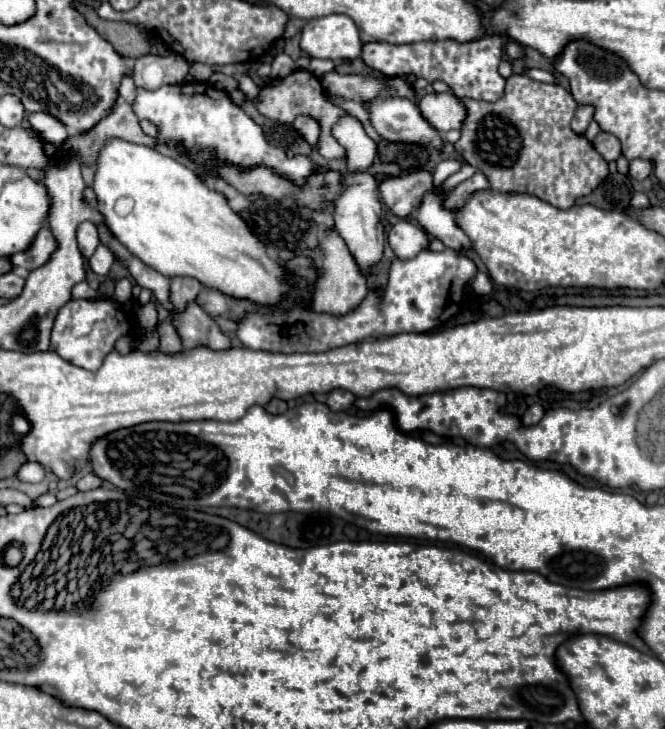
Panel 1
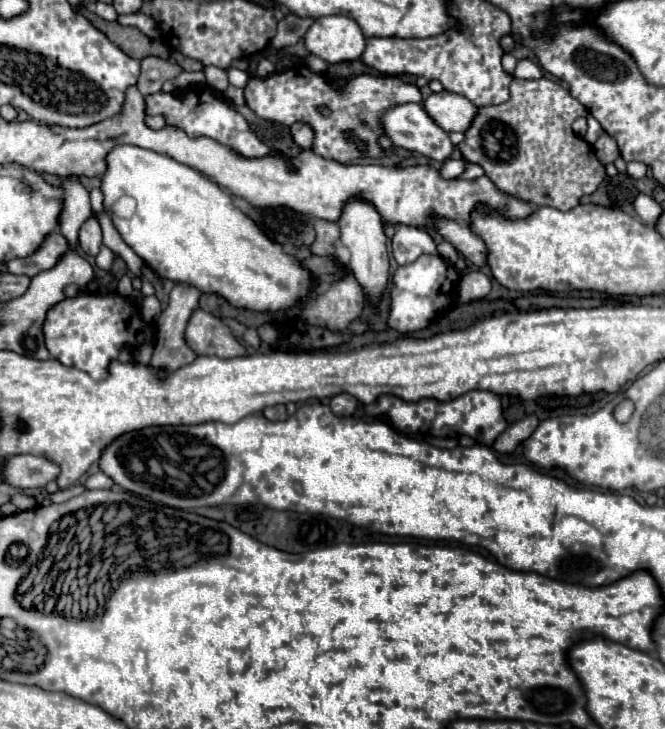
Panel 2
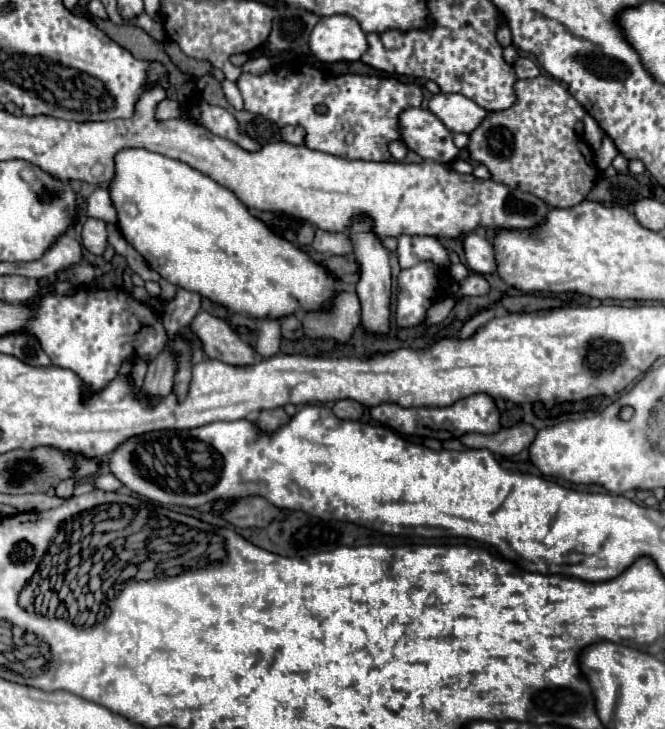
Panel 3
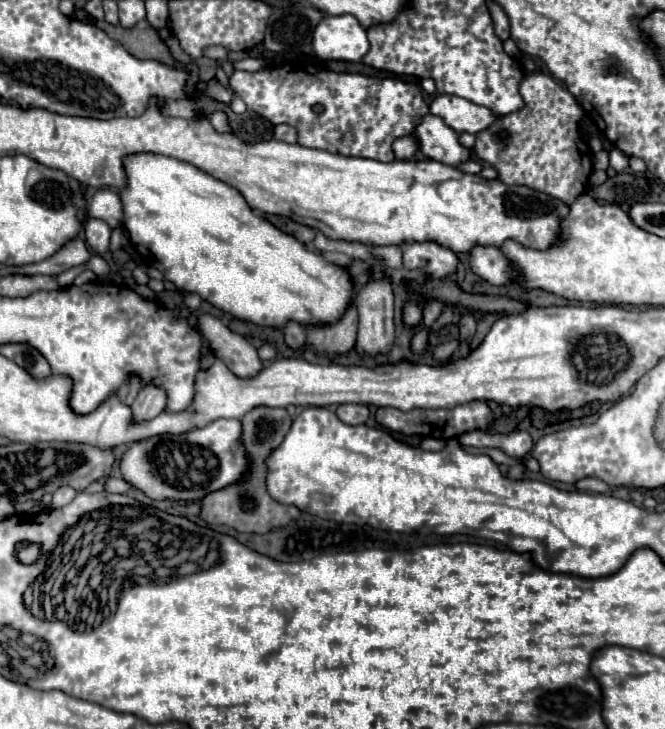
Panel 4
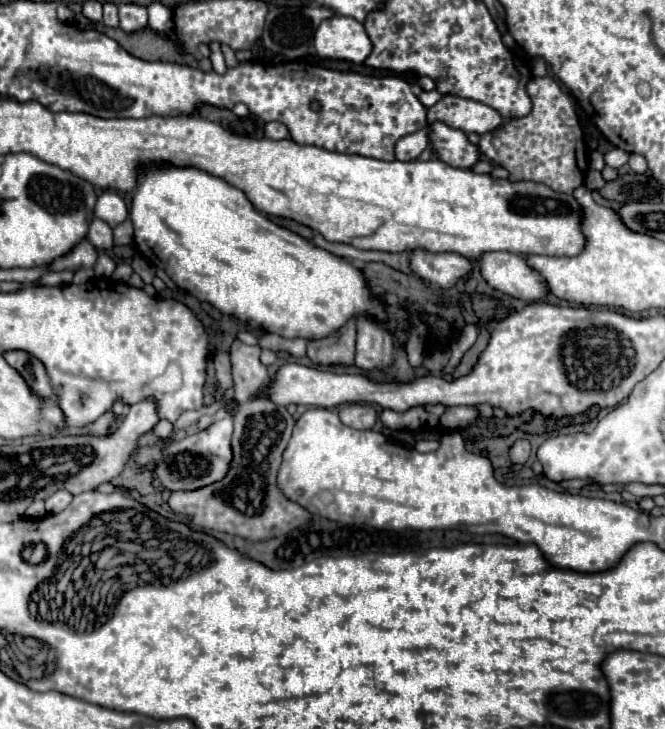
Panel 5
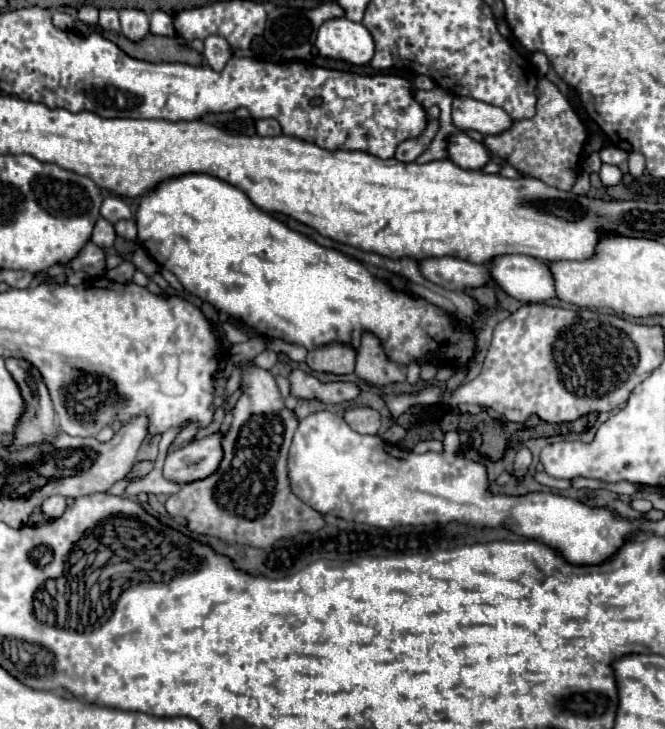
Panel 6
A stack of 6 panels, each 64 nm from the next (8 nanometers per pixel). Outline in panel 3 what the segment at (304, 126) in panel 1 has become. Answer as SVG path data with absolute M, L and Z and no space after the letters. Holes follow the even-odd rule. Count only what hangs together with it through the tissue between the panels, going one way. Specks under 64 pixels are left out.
M284 126L284 128L280 128L280 136L290 144L302 144L304 142L304 130L300 126Z

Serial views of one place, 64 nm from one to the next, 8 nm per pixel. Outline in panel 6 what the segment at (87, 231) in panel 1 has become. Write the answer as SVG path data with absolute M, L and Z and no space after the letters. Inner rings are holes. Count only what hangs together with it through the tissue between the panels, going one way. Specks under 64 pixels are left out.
M100 218L94 226L94 232L92 232L92 242L98 244L100 248L104 250L110 250L114 246L114 240L116 240L116 232L114 232L114 226L106 220L106 218Z

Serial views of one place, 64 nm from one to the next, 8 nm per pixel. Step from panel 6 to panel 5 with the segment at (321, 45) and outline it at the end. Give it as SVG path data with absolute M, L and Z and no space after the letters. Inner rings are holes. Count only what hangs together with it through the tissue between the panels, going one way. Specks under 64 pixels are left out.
M332 16L318 26L314 48L320 58L362 64L372 52L372 42L362 22L348 16Z

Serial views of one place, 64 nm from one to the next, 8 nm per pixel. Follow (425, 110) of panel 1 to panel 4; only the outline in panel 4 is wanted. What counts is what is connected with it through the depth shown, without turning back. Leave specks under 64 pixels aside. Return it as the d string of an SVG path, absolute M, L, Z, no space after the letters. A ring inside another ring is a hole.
M436 96L436 100L430 104L430 114L440 116L452 130L456 132L470 132L478 134L488 124L494 124L496 116L490 108L478 106L466 98L460 96Z

